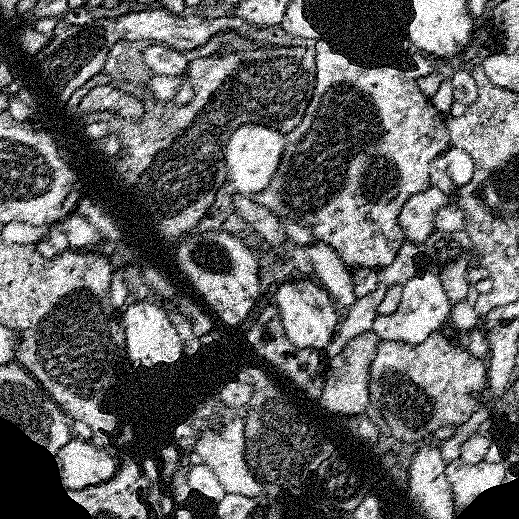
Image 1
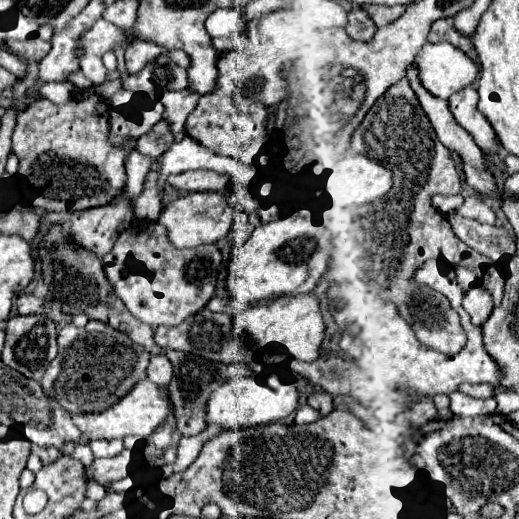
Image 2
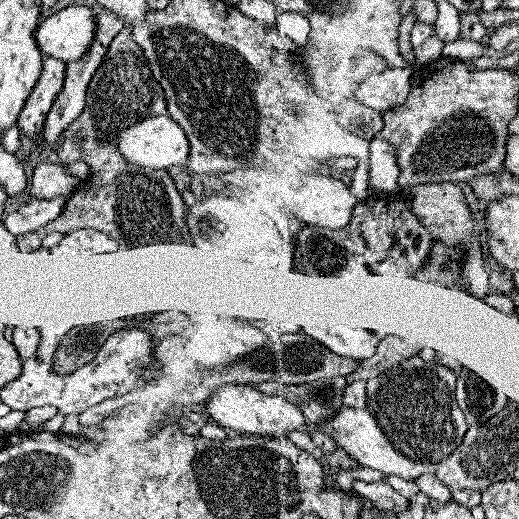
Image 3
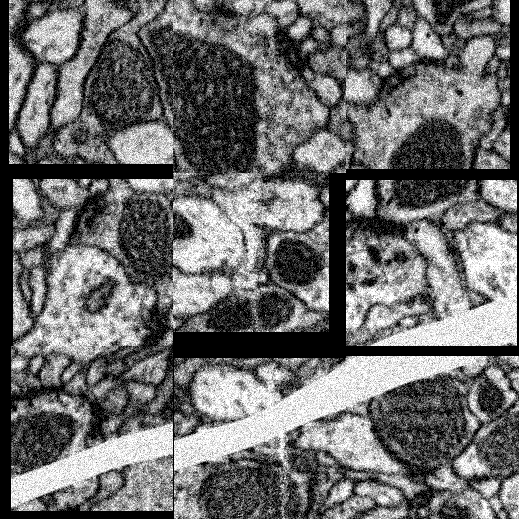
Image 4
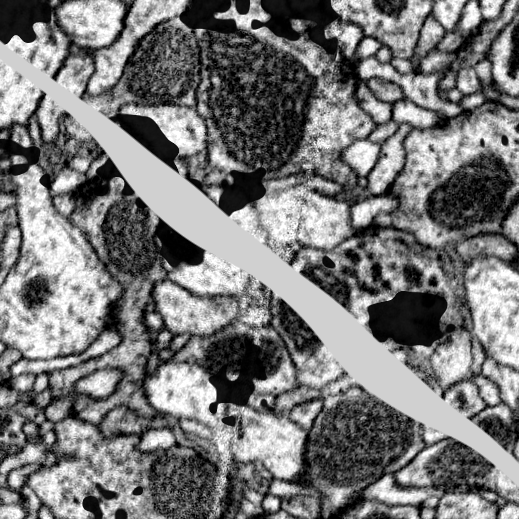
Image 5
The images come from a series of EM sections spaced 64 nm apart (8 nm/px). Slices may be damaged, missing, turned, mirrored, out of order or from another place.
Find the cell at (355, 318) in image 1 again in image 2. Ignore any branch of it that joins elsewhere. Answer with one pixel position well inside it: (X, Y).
(147, 207)

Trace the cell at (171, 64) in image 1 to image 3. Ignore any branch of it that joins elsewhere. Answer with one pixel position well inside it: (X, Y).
(48, 183)

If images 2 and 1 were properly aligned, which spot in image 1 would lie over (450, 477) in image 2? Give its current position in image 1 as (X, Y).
(10, 197)

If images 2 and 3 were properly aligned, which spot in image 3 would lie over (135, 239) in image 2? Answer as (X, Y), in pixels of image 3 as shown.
(390, 216)

